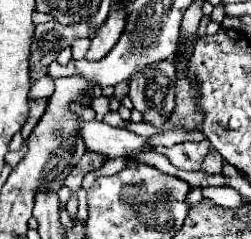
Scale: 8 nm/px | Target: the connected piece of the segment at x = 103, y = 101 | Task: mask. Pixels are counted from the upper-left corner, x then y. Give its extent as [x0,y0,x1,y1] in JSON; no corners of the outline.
[91,96,109,120]

